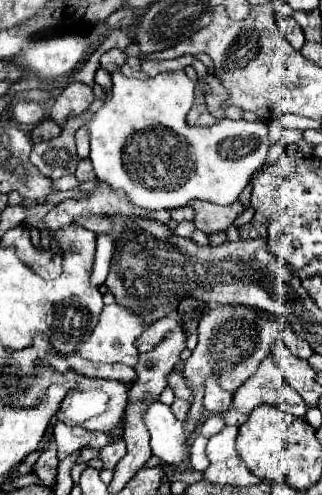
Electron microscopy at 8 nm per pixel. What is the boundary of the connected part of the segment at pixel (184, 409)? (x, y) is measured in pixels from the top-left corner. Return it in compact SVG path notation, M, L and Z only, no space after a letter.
M174 400L174 404L170 406L172 408L172 412L174 412L174 416L178 418L178 420L186 420L186 416L188 416L188 410L190 410L190 402L186 402L186 400Z

